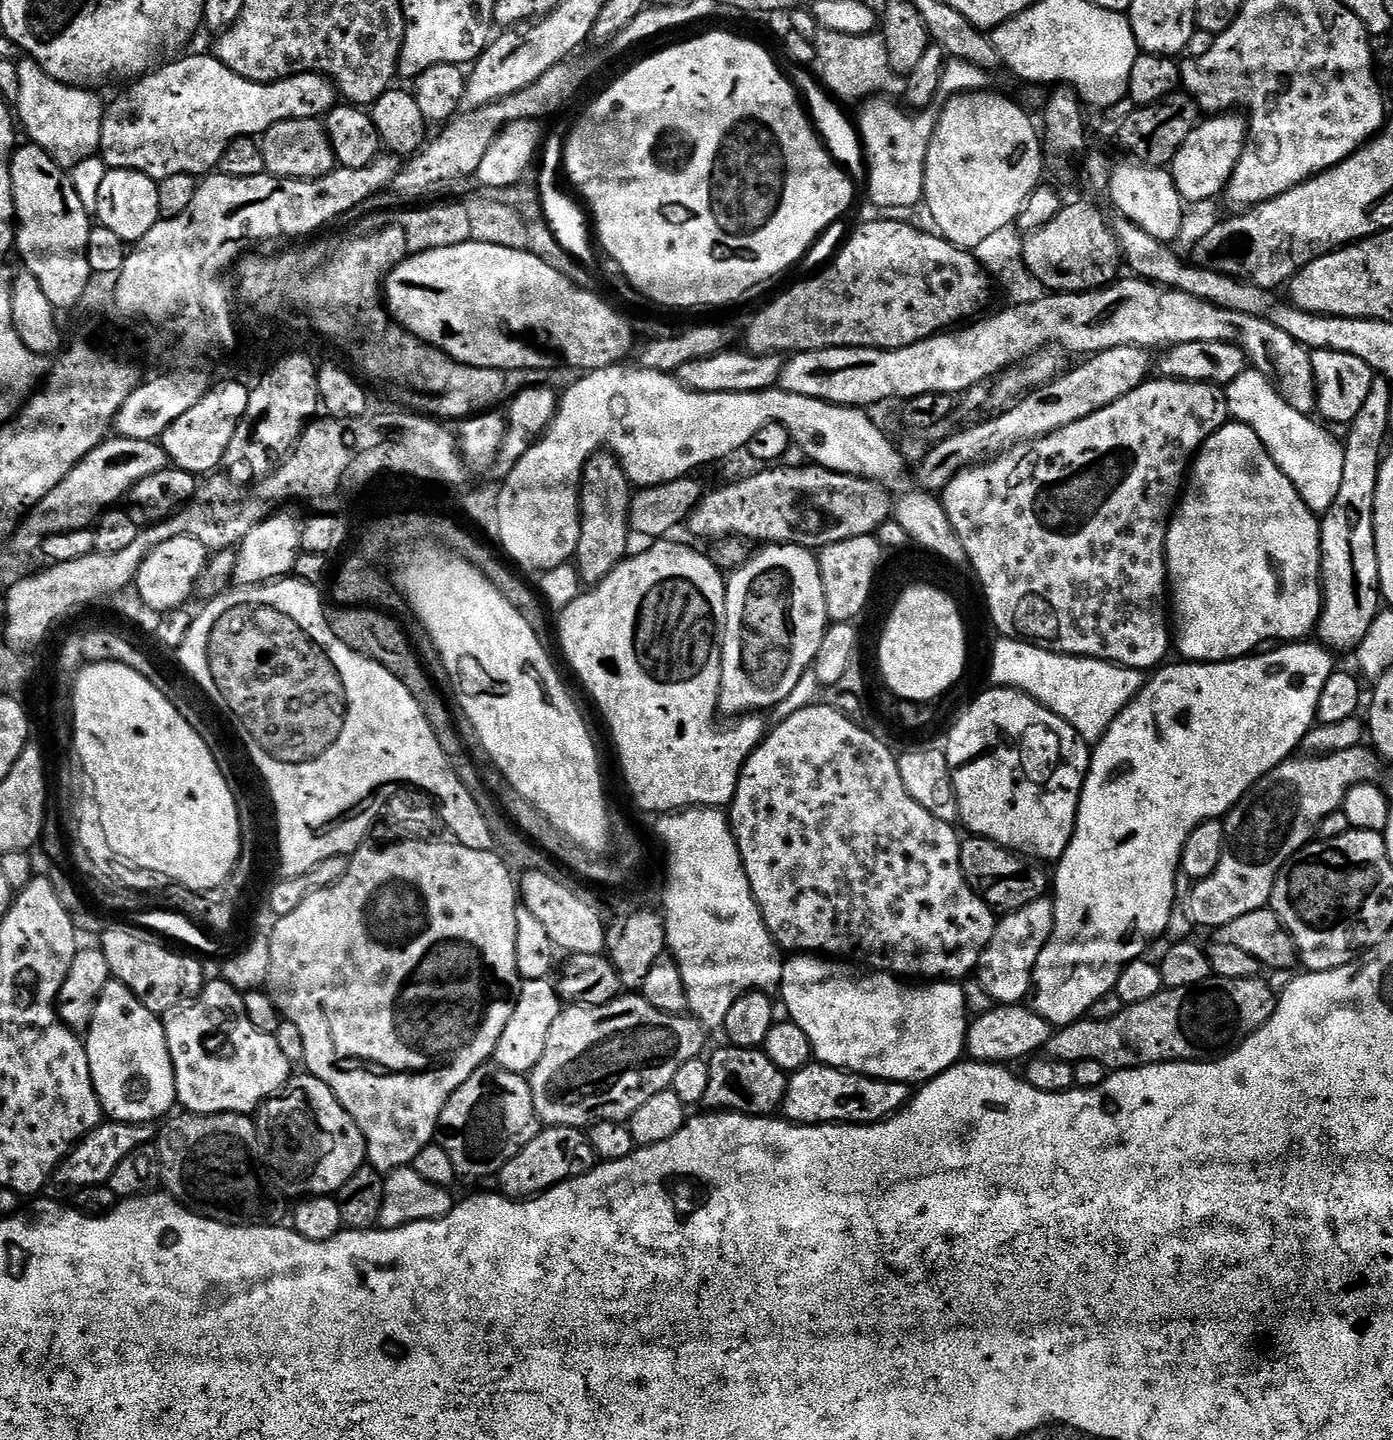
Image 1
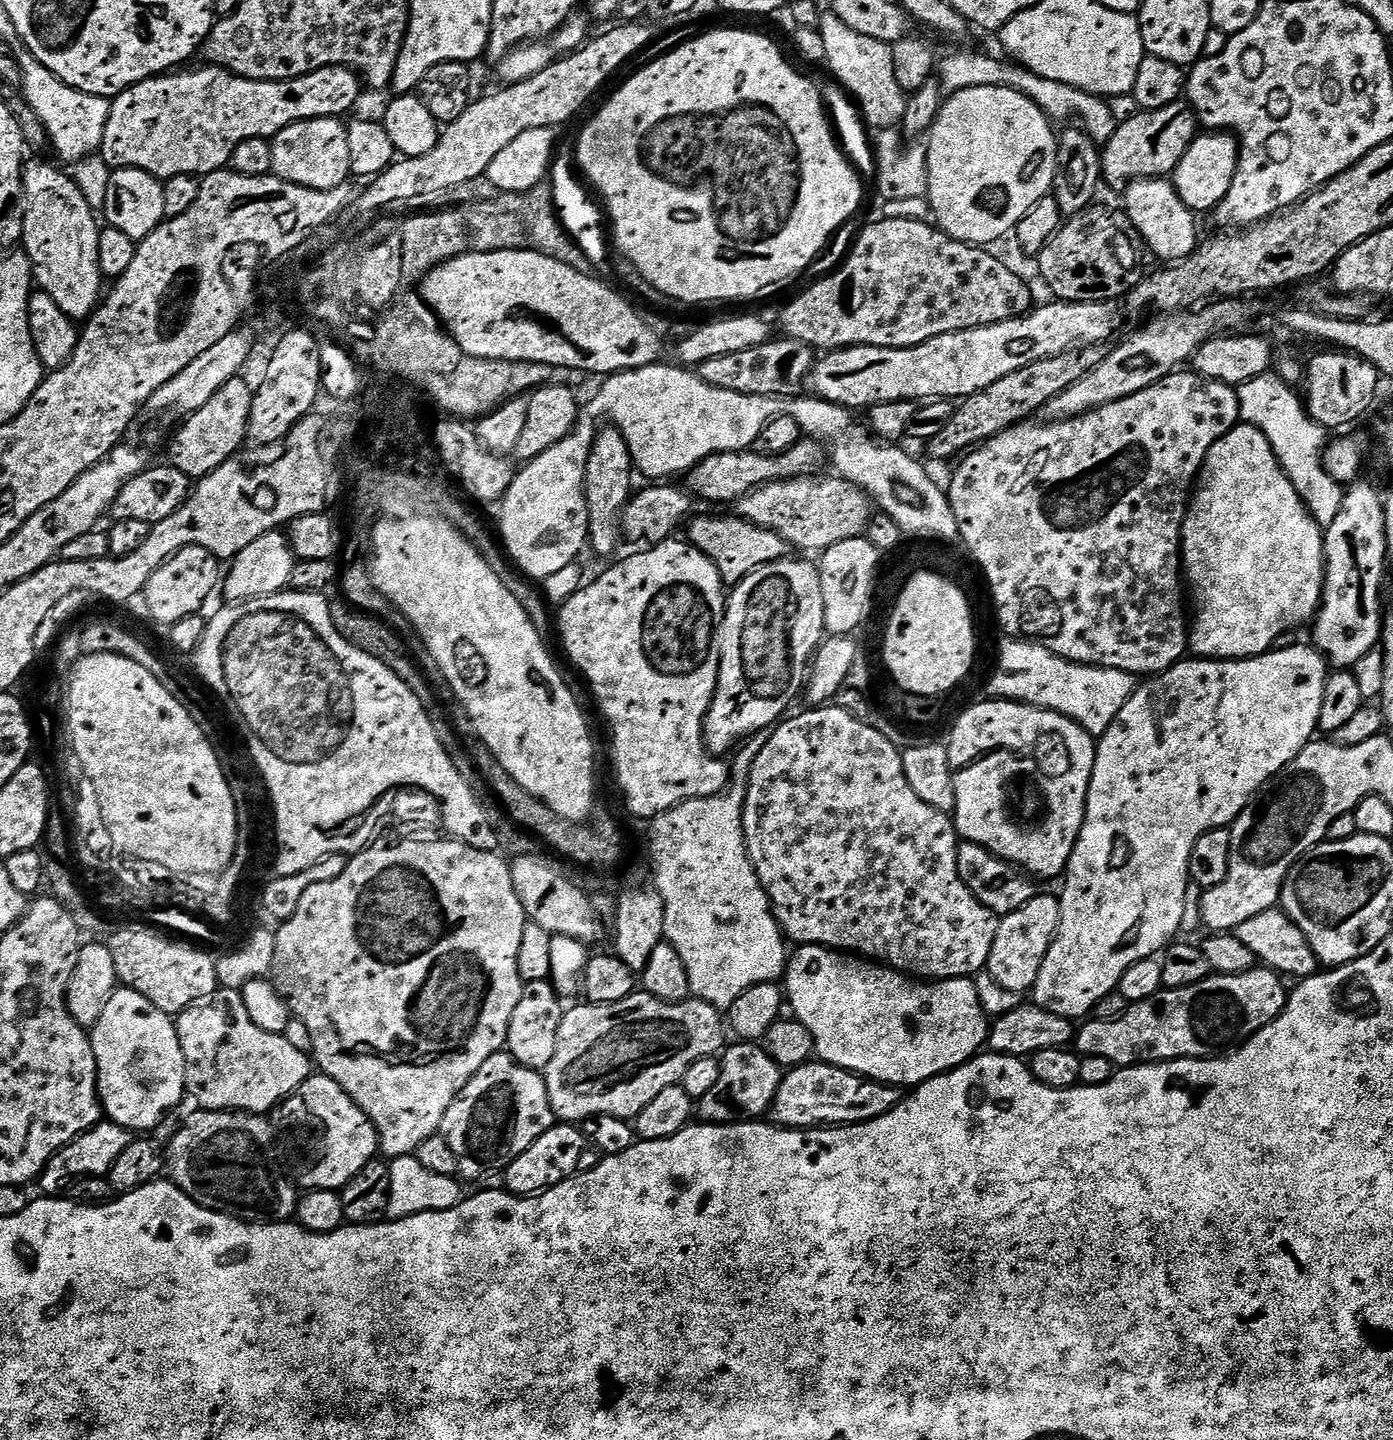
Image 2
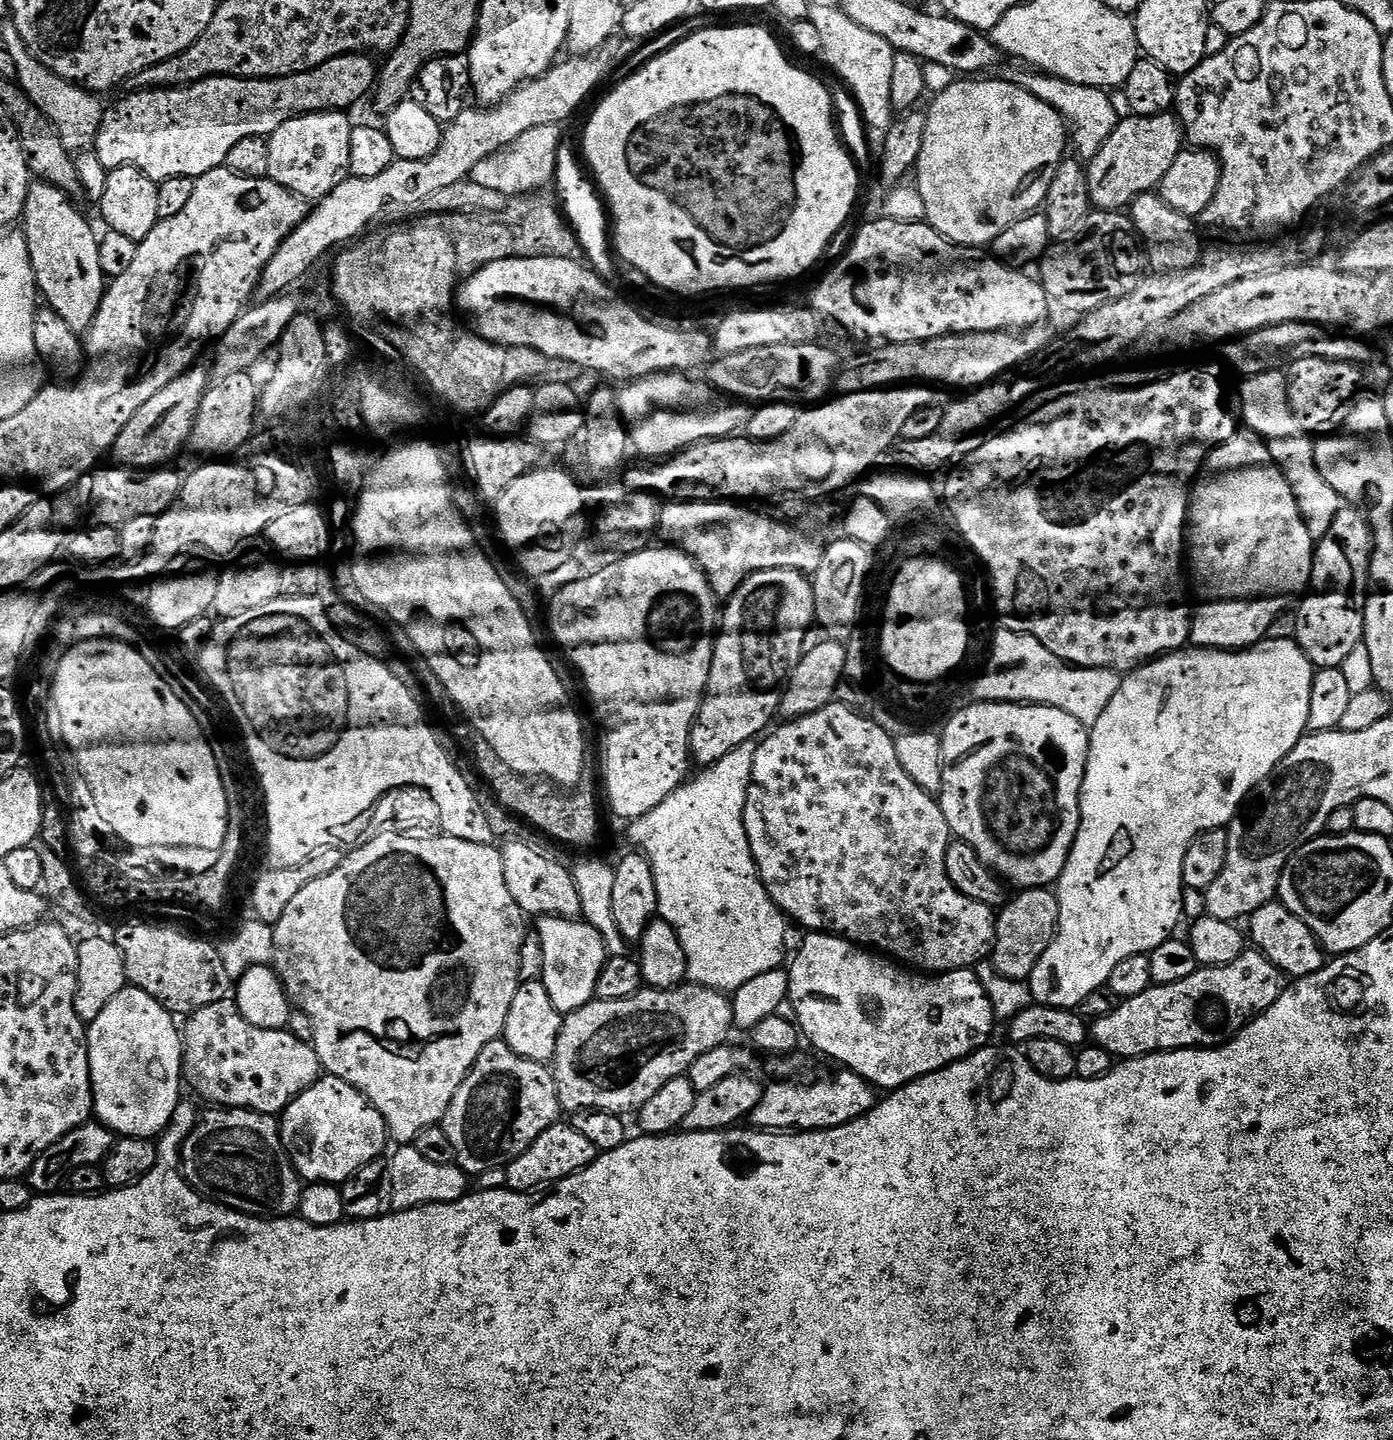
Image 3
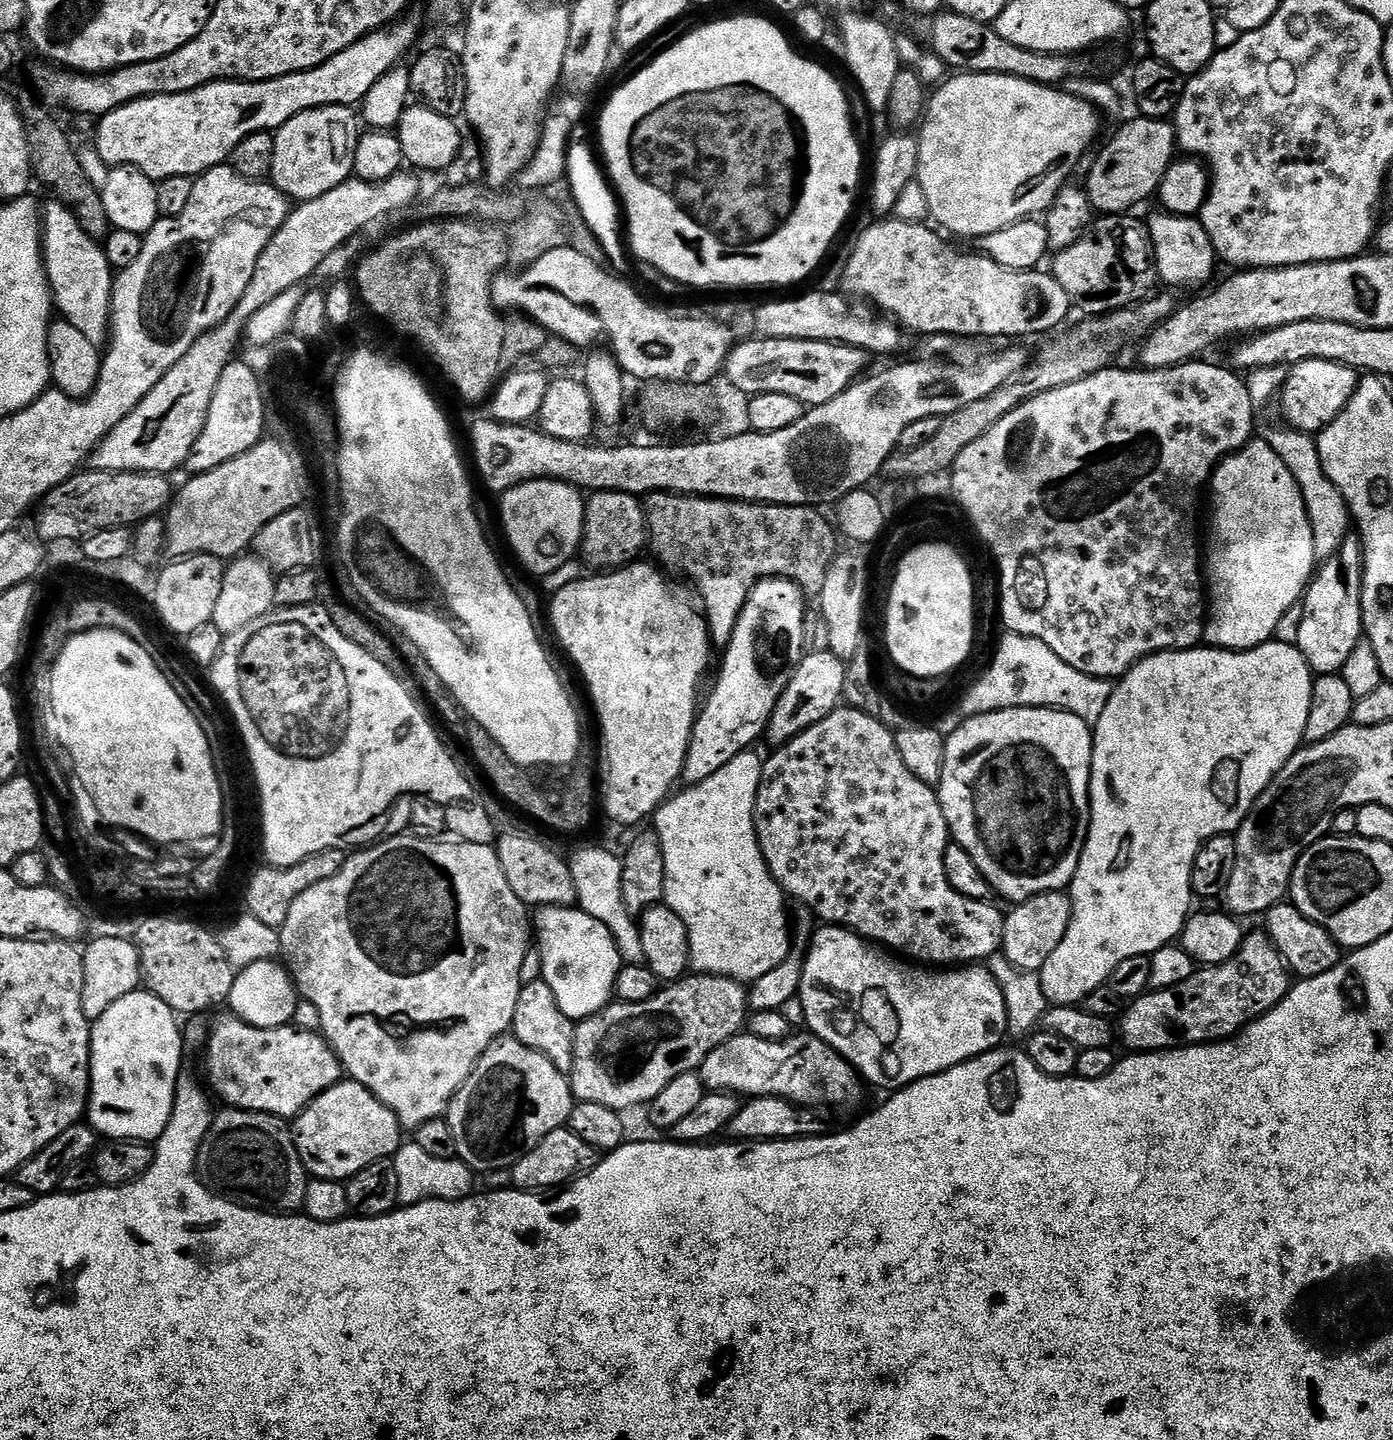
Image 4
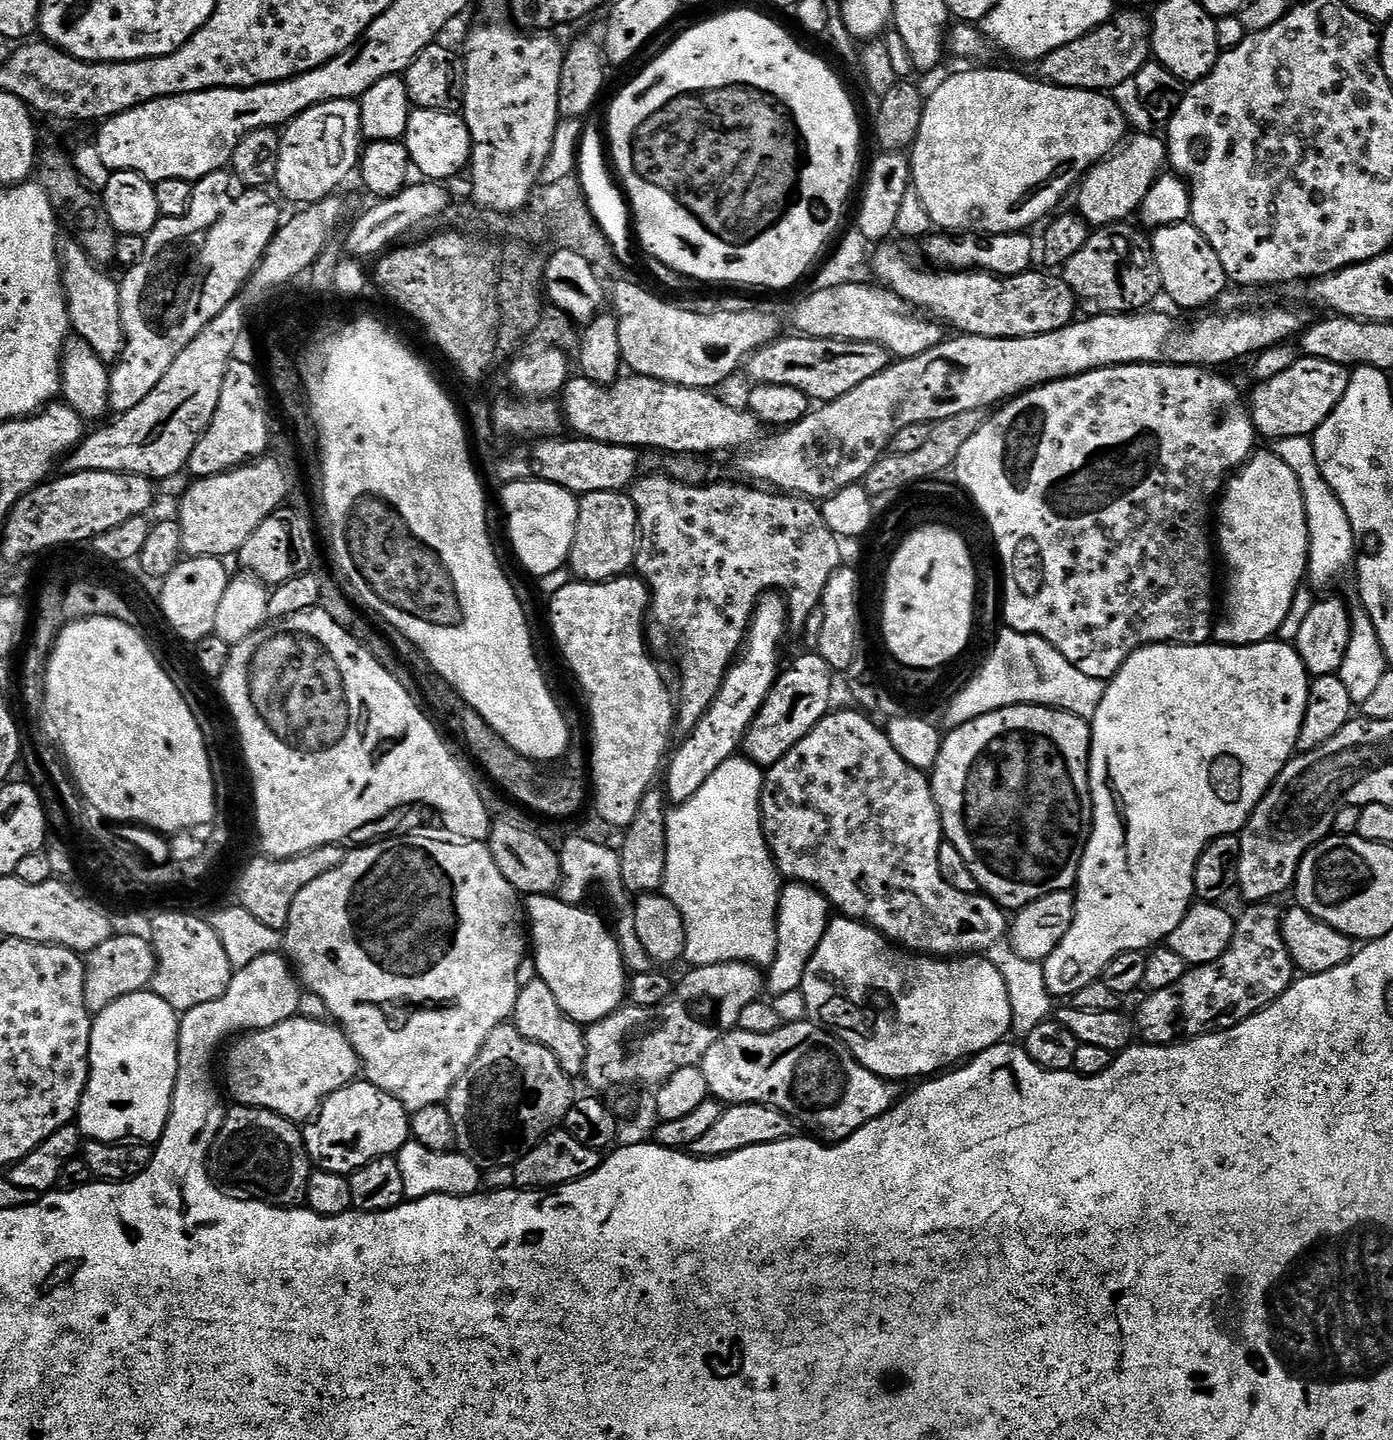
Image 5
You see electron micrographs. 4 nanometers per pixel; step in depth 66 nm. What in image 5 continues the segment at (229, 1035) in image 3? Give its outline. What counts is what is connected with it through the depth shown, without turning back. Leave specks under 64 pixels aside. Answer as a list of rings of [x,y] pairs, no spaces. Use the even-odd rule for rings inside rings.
[[[299,1014],[272,1028],[241,1035],[236,1042],[224,1064],[228,1092],[236,1099],[233,1101],[277,1112],[293,1122],[315,1117],[326,1097],[353,1083],[362,1072],[360,1059],[339,1026],[307,1020]]]

